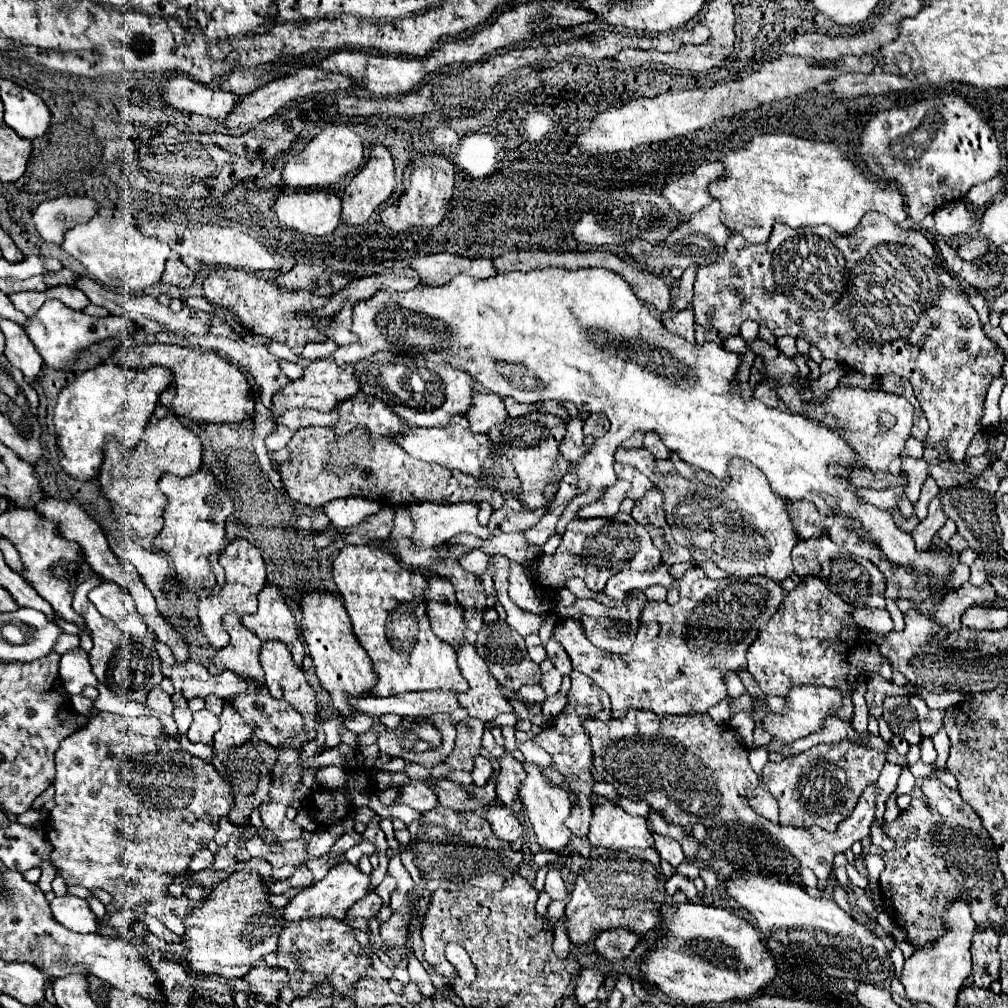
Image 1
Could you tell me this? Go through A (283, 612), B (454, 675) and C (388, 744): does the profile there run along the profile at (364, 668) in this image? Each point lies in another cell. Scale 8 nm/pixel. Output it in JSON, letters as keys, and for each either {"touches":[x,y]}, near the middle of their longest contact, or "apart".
{"A":{"touches":[303,640]},"B":{"touches":[358,641]},"C":"apart"}

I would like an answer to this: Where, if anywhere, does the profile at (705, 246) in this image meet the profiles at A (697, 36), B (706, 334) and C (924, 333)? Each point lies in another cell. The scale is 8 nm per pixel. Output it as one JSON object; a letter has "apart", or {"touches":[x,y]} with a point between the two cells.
{"A":"apart","B":"apart","C":{"touches":[717,257]}}

